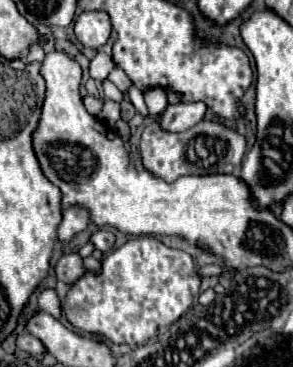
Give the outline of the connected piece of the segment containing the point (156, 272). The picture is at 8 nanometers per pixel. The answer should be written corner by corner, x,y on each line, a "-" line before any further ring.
137,236
125,242
121,248
111,250
101,258
101,270
87,270
65,294
63,312
65,318
79,330
103,336
113,344
143,344
157,334
161,326
169,326
191,306
199,294
199,276
195,272
193,258
183,250
173,250
153,236

